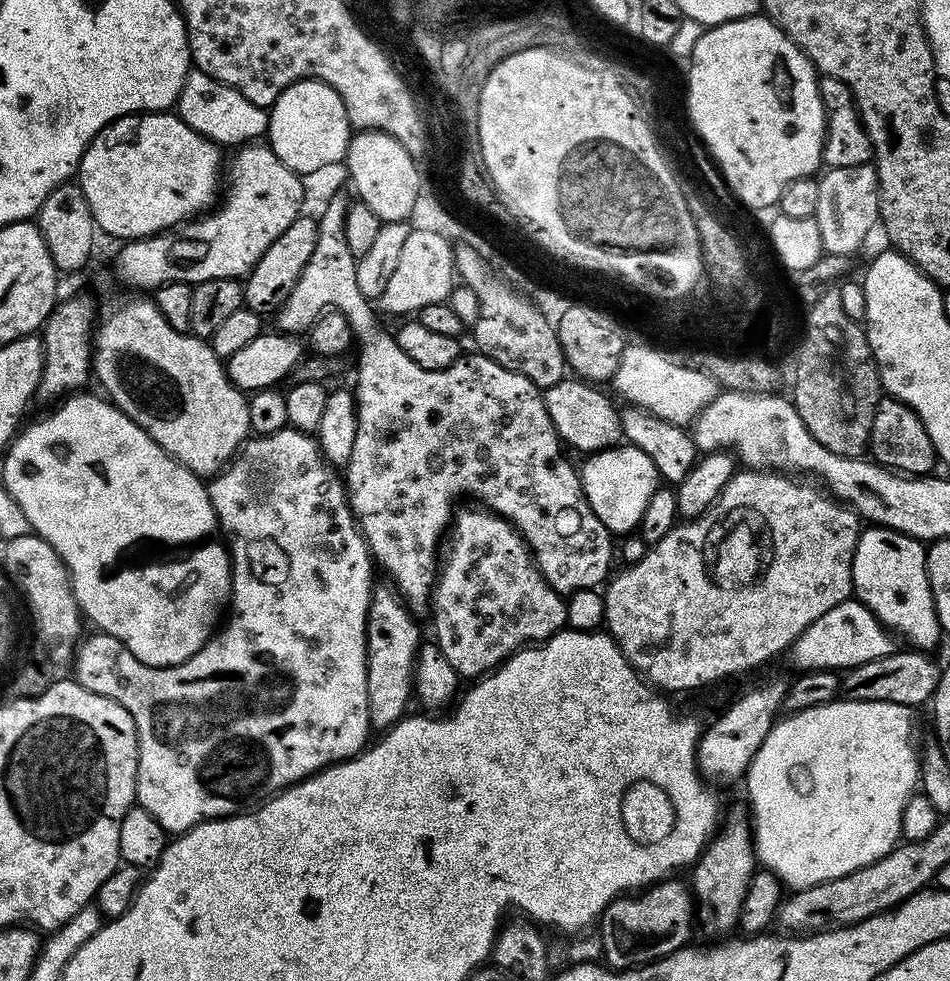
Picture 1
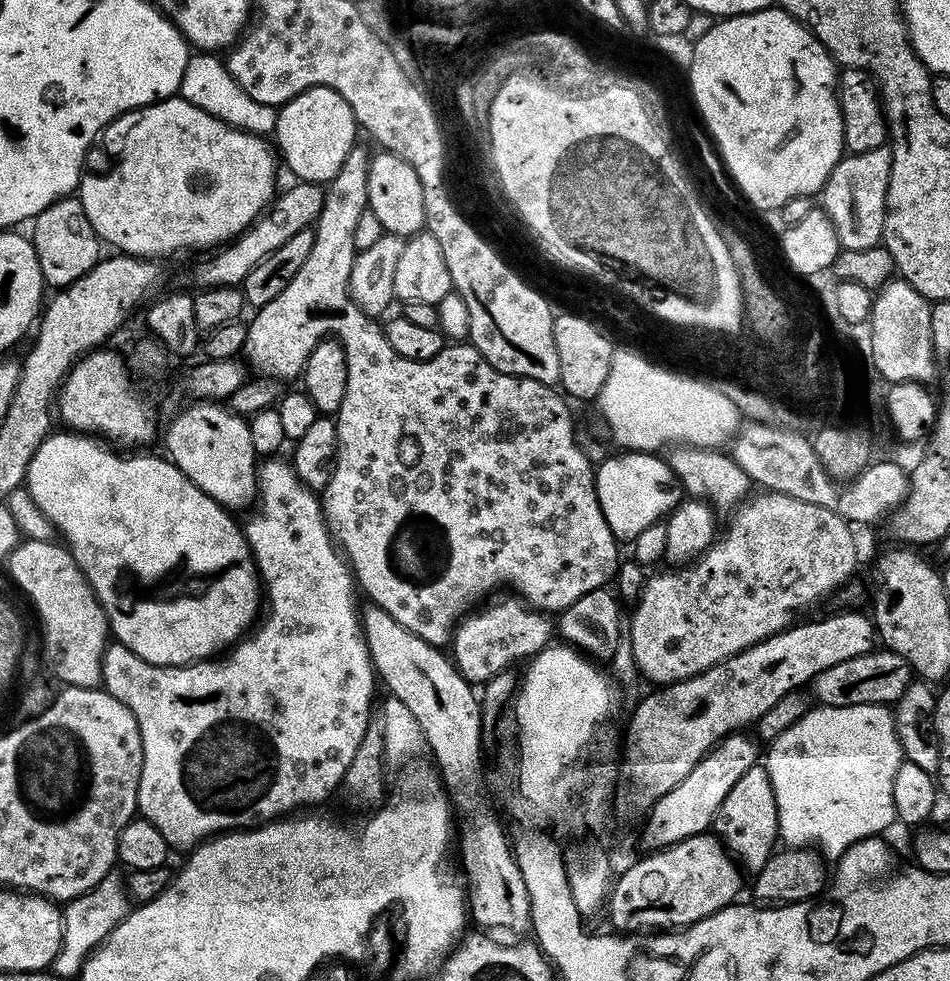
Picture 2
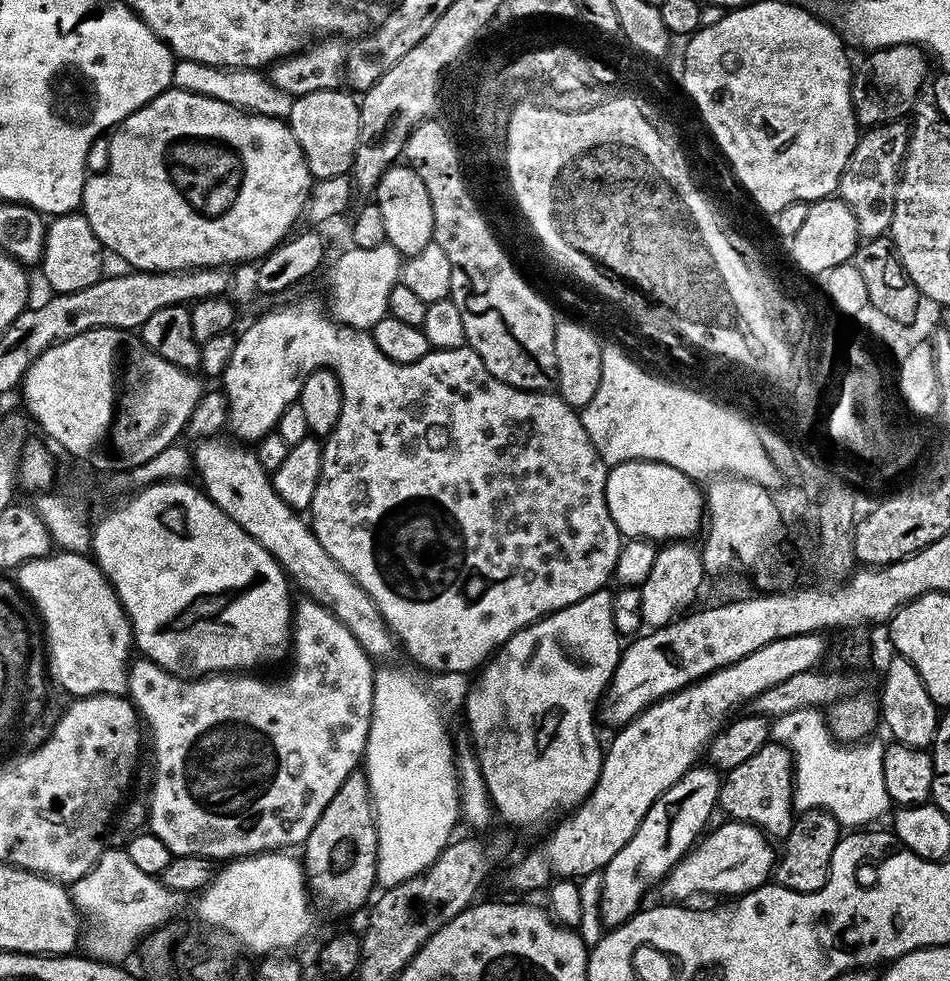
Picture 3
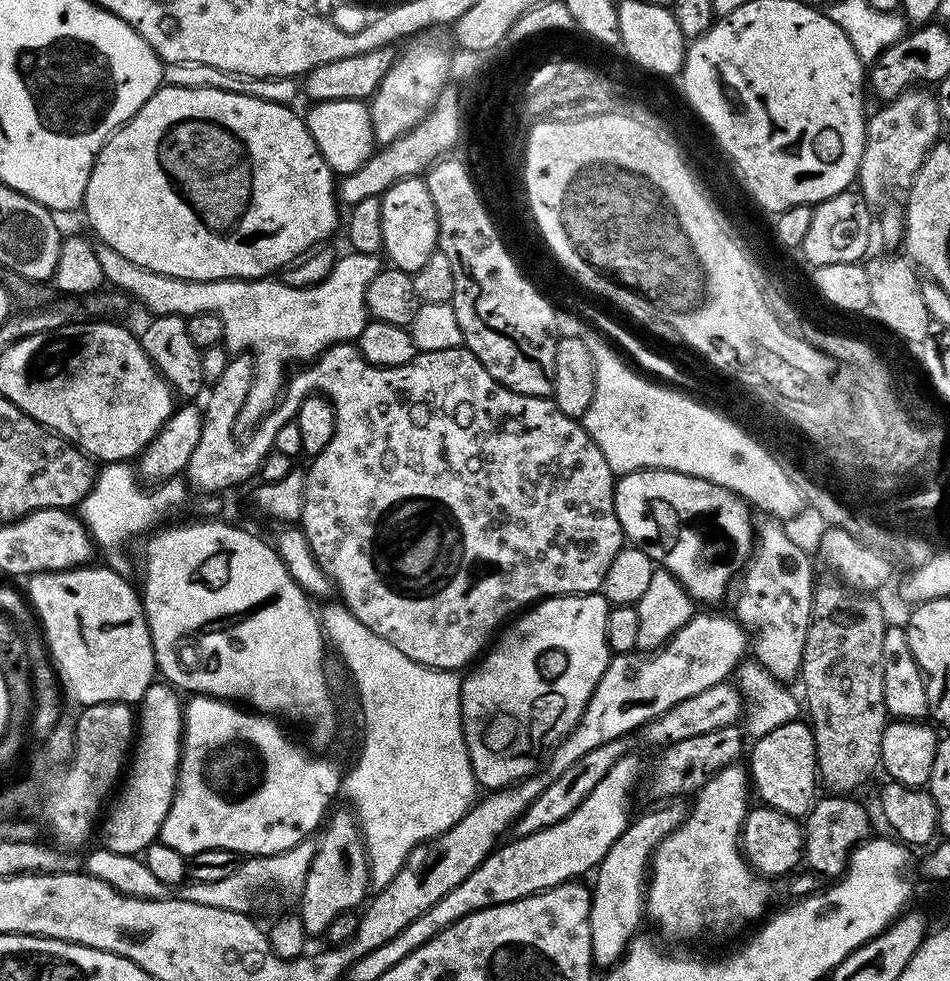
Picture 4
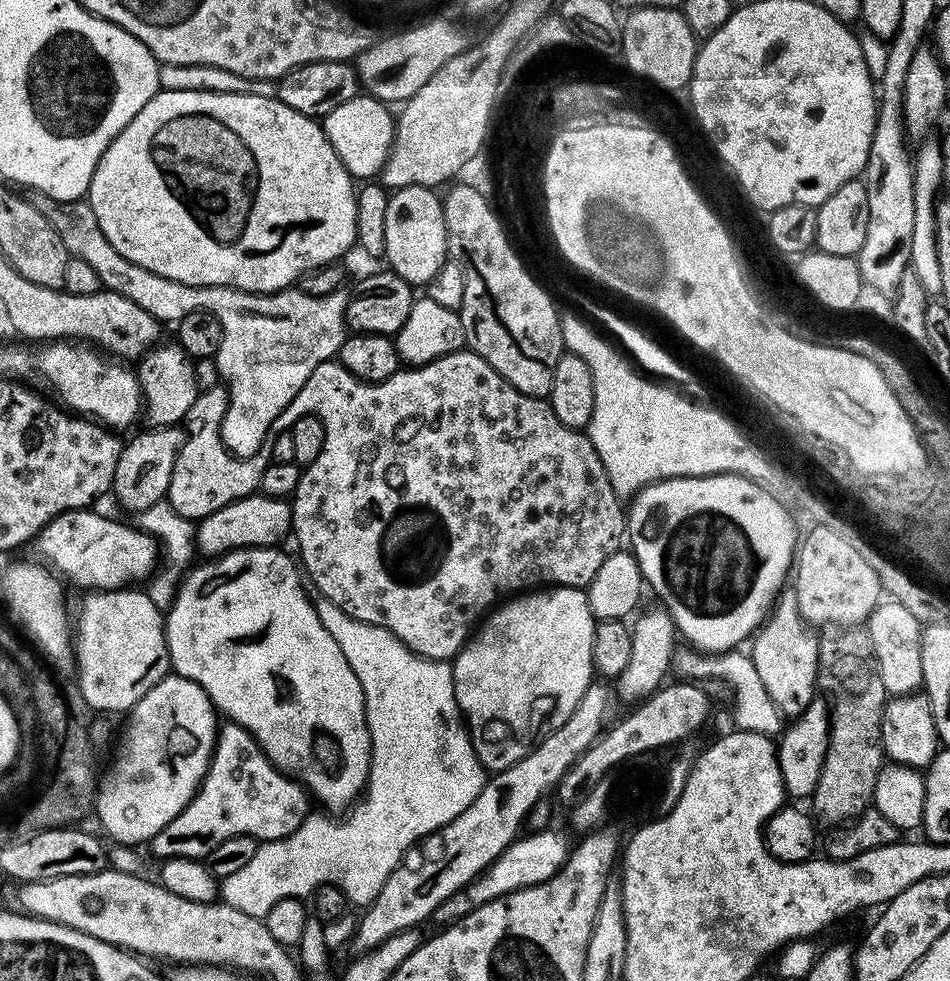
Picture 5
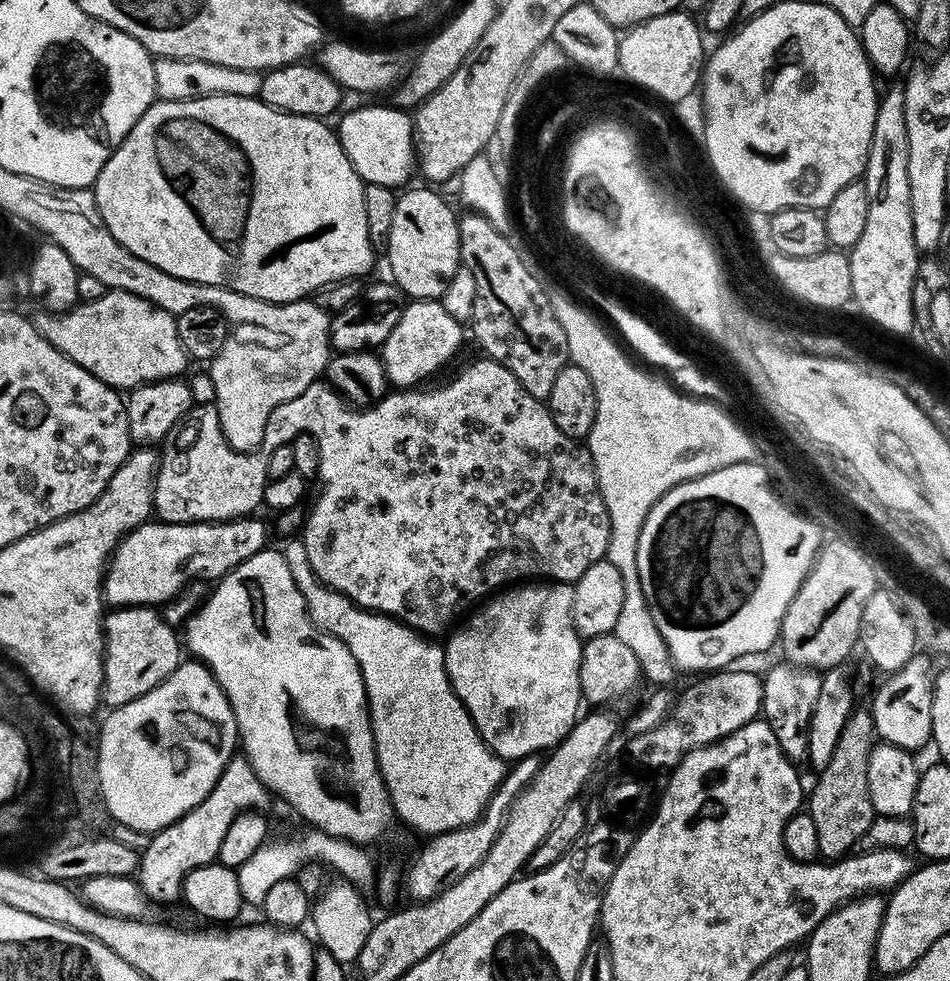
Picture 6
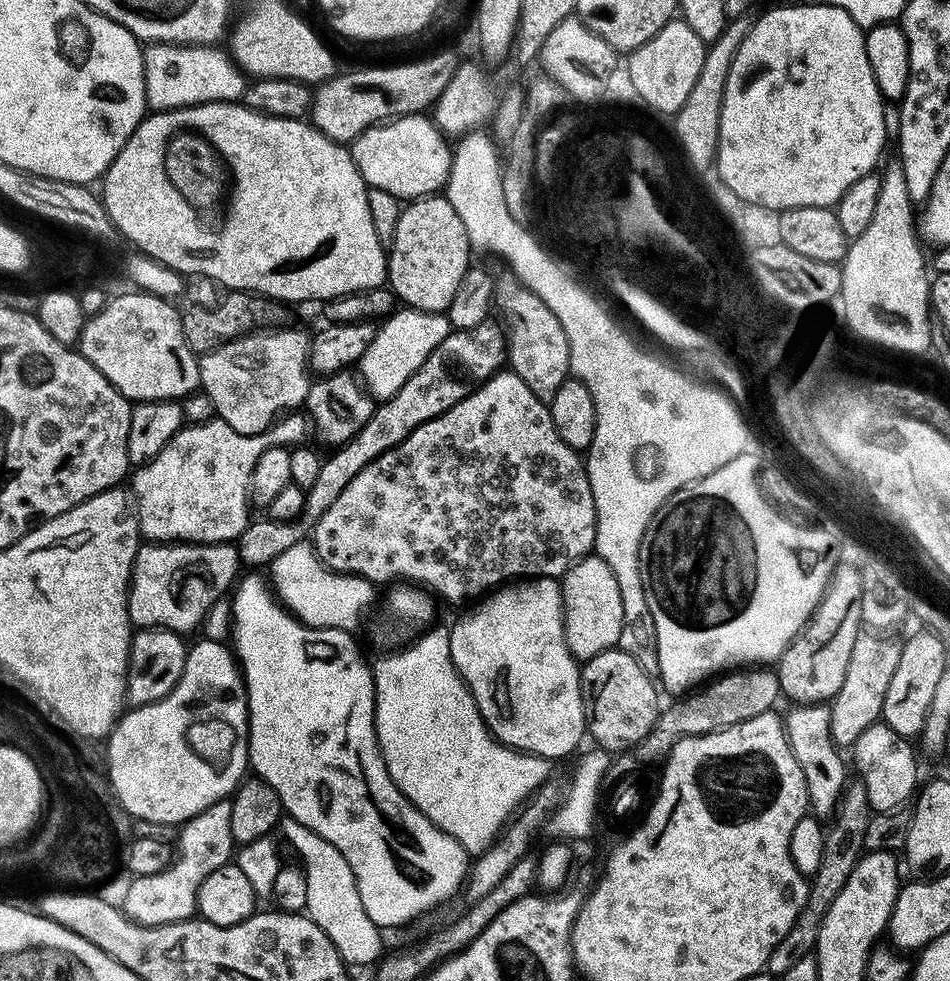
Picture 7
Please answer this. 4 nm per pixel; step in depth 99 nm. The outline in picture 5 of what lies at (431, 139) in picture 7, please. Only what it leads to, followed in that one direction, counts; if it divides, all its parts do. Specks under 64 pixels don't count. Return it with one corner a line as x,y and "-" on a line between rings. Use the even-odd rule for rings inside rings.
361,94
350,98
350,102
342,102
342,106
330,110
330,114
323,117
322,127
330,146
334,146
338,158
354,178
372,178
375,172
377,175
383,169
392,149
394,131
394,116
388,113
388,108
385,101

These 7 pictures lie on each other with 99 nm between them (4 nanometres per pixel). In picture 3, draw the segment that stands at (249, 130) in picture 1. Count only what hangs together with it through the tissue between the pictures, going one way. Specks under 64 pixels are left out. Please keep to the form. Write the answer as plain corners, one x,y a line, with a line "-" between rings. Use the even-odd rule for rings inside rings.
177,59
172,66
172,83
184,92
218,98
243,112
254,112
257,116
273,116
284,120
292,109
293,96
286,90
278,90
263,71
254,68
215,68
202,62

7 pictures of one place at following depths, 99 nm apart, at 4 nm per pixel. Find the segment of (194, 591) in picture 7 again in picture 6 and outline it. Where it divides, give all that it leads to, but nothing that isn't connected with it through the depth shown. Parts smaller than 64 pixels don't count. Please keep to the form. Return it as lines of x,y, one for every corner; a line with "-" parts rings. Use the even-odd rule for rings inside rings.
257,518
218,520
210,524
149,522
129,532
111,553
104,573
104,596
112,606
161,606
172,600
188,580
218,582
242,562
265,551
268,528

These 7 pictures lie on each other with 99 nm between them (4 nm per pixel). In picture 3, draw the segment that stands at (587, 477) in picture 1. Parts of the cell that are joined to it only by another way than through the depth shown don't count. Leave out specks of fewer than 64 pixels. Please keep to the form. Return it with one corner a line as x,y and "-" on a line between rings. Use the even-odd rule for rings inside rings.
627,460
621,464
611,465
606,478
606,506
610,510
610,518
618,526
621,537
647,538
653,542
680,542
692,538
696,531
701,531
700,519
706,516
706,496
693,477
682,474
682,470
674,470
674,466
666,466
657,460

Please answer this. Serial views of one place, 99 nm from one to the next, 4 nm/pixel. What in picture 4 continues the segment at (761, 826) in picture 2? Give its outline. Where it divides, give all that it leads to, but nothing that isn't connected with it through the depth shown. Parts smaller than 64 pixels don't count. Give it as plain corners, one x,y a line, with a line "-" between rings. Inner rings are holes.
803,719
786,722
771,730
770,734
758,737
750,748
746,767
750,773
750,784
760,795
761,805
778,810
787,816
803,818
818,799
818,769
816,767
816,743
811,723

